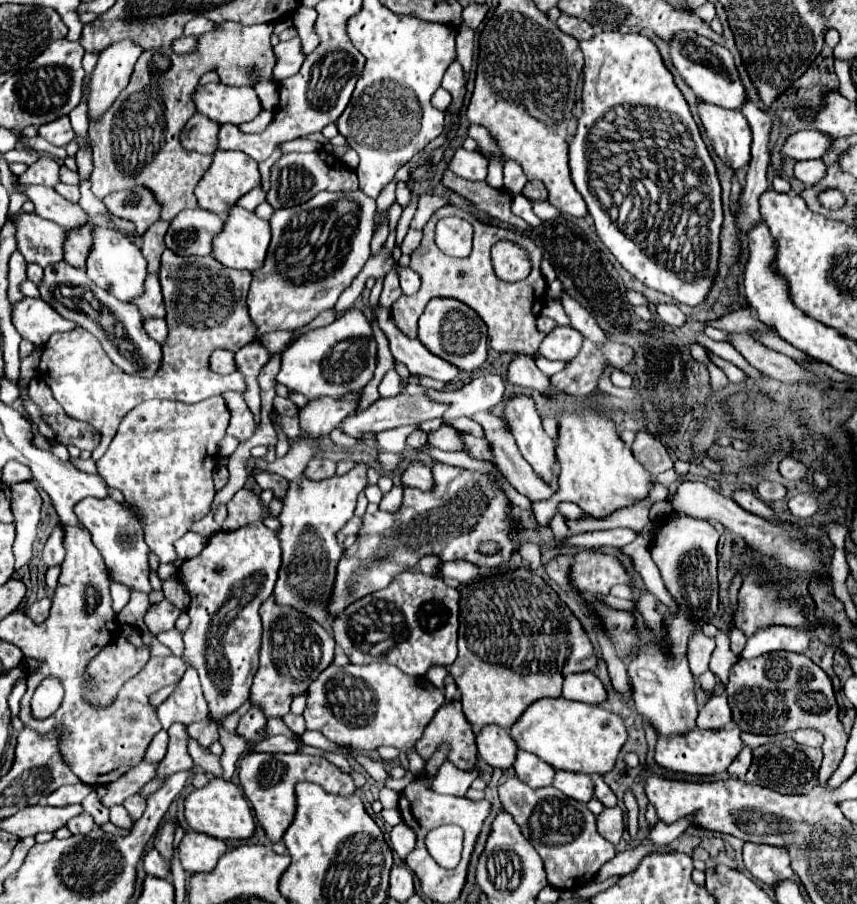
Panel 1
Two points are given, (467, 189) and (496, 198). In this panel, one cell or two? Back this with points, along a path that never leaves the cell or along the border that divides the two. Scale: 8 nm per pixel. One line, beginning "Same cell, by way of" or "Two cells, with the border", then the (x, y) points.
Same cell, by way of (481, 192)

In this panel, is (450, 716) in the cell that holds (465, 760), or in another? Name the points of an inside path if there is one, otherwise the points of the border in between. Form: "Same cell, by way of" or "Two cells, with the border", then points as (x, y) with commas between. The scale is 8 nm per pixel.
Same cell, by way of (456, 727)

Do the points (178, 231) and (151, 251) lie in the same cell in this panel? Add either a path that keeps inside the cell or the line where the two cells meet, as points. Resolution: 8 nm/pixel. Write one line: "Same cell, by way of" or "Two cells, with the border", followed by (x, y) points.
Two cells, with the border (166, 248), (164, 236), (167, 232), (168, 226), (170, 225), (170, 222)

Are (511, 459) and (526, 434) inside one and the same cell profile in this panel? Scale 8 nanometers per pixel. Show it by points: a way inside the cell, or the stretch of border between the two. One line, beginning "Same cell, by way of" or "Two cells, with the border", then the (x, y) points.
Two cells, with the border (510, 432), (517, 442), (521, 455), (533, 468), (533, 471), (538, 476), (541, 476), (541, 479), (547, 485), (556, 487)

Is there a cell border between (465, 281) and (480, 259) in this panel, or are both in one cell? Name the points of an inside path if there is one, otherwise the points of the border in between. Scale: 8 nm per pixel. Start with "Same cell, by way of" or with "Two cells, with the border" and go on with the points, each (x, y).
Same cell, by way of (475, 271)

